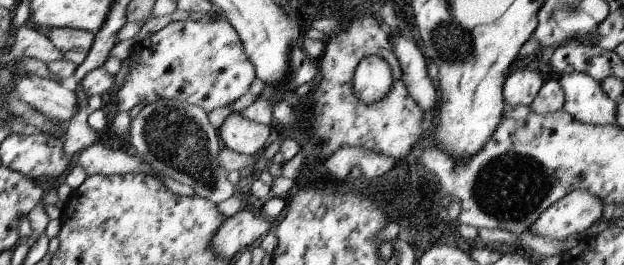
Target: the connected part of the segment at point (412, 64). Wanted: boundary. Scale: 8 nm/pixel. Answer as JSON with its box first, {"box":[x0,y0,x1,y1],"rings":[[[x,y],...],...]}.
{"box":[390,34,438,112],"rings":[[[396,34],[396,36],[390,36],[390,42],[392,42],[394,54],[400,62],[402,82],[404,82],[406,90],[410,92],[410,96],[414,98],[414,102],[420,106],[422,112],[434,110],[436,100],[438,100],[436,82],[428,78],[424,56],[416,48],[414,40],[406,38],[402,34]]]}

